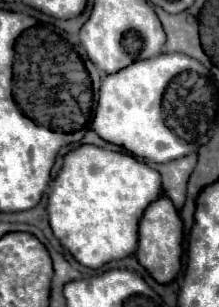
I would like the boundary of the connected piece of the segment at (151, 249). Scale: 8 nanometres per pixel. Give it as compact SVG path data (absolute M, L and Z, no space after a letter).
M160 197L144 211L144 217L140 221L140 239L138 239L136 257L156 283L170 283L180 271L180 255L182 255L180 215L176 207L172 207L172 201L168 197Z

